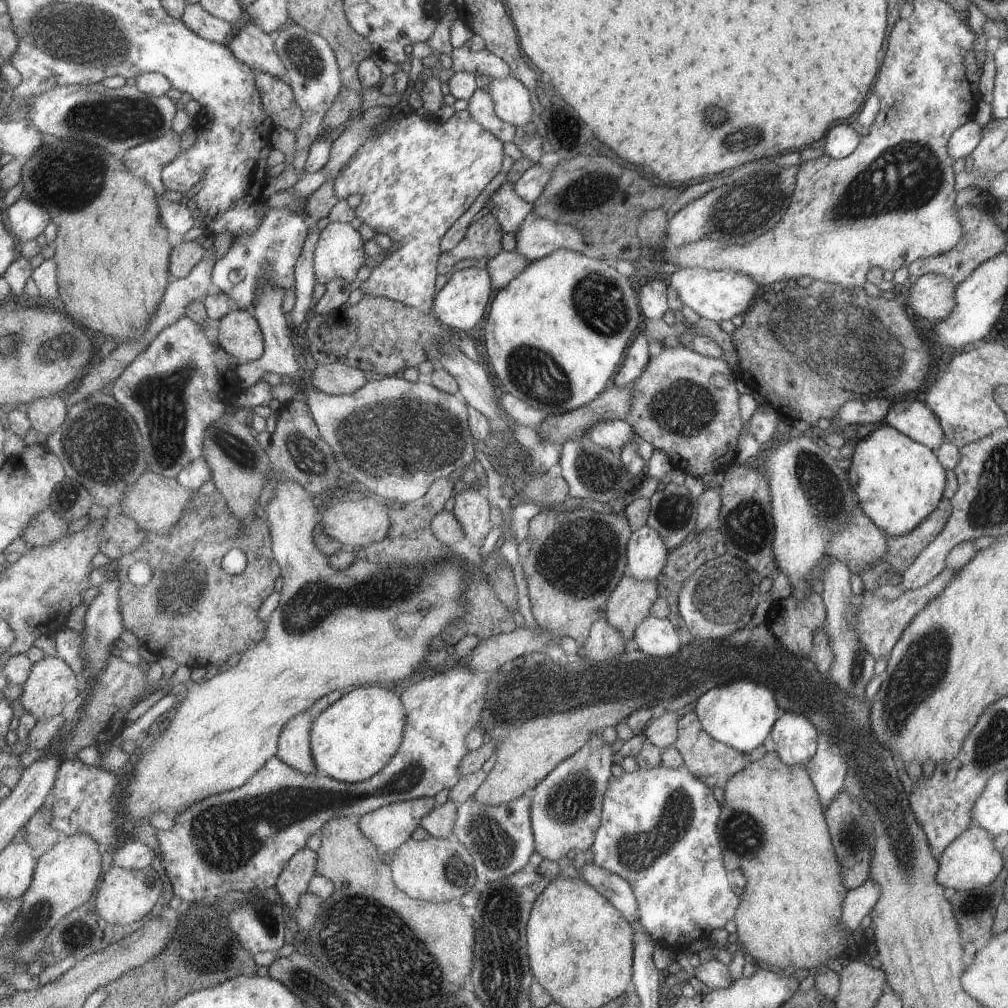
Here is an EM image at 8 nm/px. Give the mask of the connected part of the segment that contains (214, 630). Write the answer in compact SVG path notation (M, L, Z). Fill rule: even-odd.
M221 490L213 494L191 494L191 504L185 508L181 520L165 536L155 532L145 532L143 544L119 560L119 580L123 584L123 618L125 628L135 634L141 646L149 648L155 656L171 656L181 670L189 668L209 668L223 666L235 654L247 654L249 648L259 646L267 638L267 620L259 618L259 608L275 592L277 578L283 576L283 566L273 554L271 526L253 518L245 522L235 516L235 512L225 502ZM245 526L249 530L247 538L239 538L237 530ZM241 548L249 556L249 566L241 576L229 576L221 566L229 550Z

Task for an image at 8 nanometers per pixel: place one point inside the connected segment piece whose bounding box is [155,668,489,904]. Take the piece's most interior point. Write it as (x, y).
(241, 841)

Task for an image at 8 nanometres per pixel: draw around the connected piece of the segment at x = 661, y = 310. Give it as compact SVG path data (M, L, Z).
M661 278L657 282L645 284L639 290L639 302L641 302L641 310L647 318L655 318L655 320L667 320L671 314L671 306L667 302L667 288L669 284Z

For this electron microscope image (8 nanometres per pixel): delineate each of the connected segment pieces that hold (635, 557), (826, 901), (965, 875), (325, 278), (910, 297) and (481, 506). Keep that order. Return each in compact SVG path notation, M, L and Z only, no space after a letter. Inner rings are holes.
M643 526L635 530L629 542L629 564L627 574L637 580L657 580L669 562L669 546L665 544L659 530L653 526Z
M767 752L733 778L727 778L719 812L719 848L725 870L739 870L745 878L733 922L737 926L737 940L757 964L765 962L783 972L809 974L821 970L825 960L843 956L847 936L841 932L839 916L847 888L839 874L839 860L815 784L803 766L787 766L777 752Z
M971 824L967 830L963 830L963 834L959 838L955 838L941 852L937 862L939 862L939 870L935 874L935 882L943 888L953 888L957 892L969 892L979 886L989 886L991 882L997 880L999 872L1003 872L1003 856L993 850L991 836L975 824Z
M329 222L321 232L321 240L315 252L315 270L319 284L329 284L335 278L355 284L359 268L367 262L363 250L365 240L351 224Z
M923 274L897 292L909 302L909 310L915 318L929 322L945 320L955 306L955 284L939 274Z
M467 490L455 498L455 516L467 532L467 540L481 548L487 534L493 530L491 502L481 490Z

